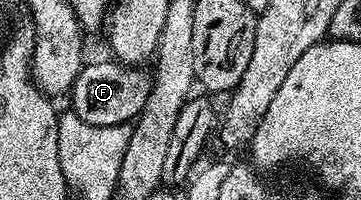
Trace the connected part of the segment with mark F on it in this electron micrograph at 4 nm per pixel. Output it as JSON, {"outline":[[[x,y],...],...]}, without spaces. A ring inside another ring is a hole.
{"outline":[[[116,60],[97,61],[94,65],[82,64],[79,75],[71,90],[71,110],[83,119],[83,123],[95,127],[111,127],[115,124],[132,122],[143,111],[147,95],[153,86],[150,74],[145,71],[134,71],[130,66]]]}

